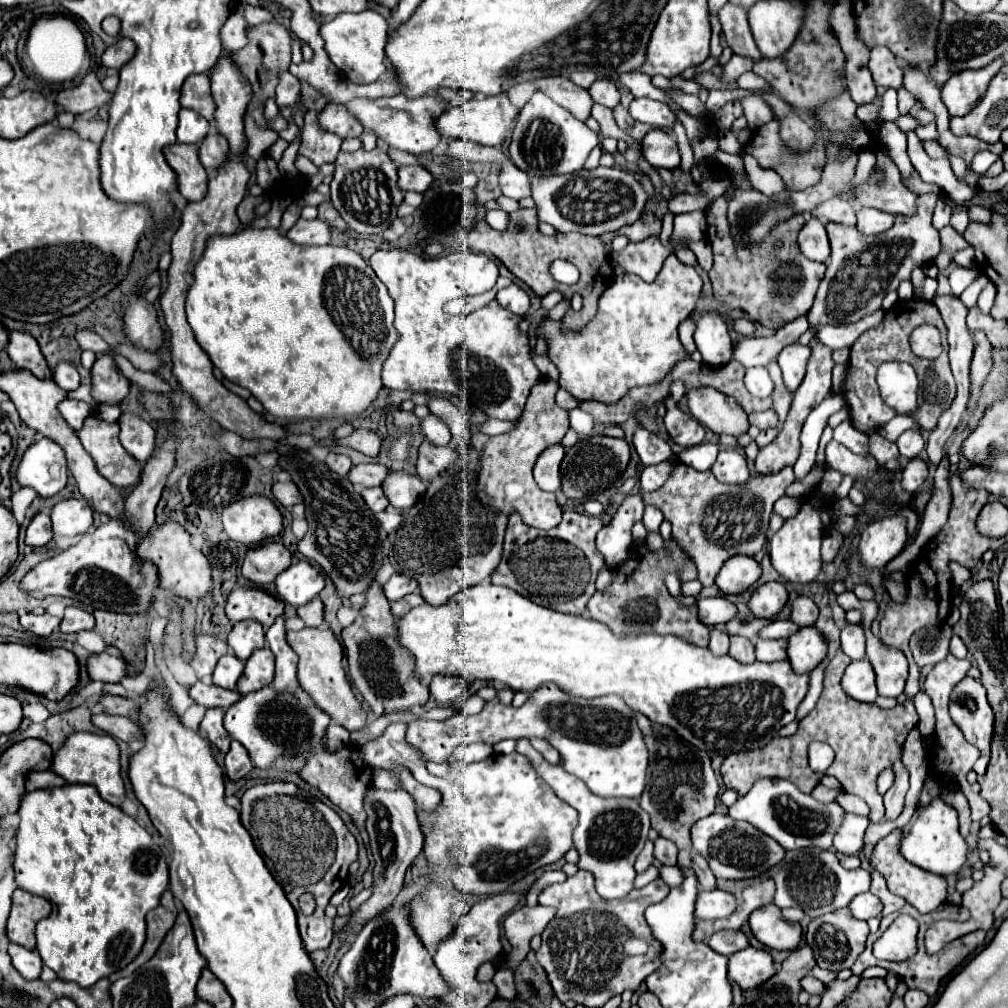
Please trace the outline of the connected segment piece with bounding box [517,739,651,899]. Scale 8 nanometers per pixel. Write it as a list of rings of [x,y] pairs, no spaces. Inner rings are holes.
[[[527,739],[517,741],[517,751],[527,755],[531,763],[535,765],[537,773],[549,783],[549,787],[571,807],[579,811],[579,827],[575,829],[573,843],[575,849],[579,851],[579,869],[585,869],[593,873],[595,877],[595,889],[603,899],[621,899],[633,889],[633,879],[635,879],[635,869],[633,863],[643,849],[647,841],[647,833],[651,829],[649,825],[649,815],[639,807],[635,799],[627,797],[599,797],[589,791],[589,787],[577,779],[575,775],[563,771],[563,767],[549,765],[533,747]]]

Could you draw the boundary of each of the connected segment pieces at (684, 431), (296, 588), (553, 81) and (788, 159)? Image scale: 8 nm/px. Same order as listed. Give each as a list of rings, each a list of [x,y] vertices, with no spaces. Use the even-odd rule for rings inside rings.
[[[675,381],[673,387],[671,387],[671,397],[665,399],[665,407],[667,407],[667,415],[663,417],[665,421],[665,427],[667,427],[667,433],[671,435],[671,439],[679,445],[679,447],[693,447],[693,445],[699,445],[705,437],[705,429],[689,415],[689,413],[683,413],[677,403],[683,399],[683,393],[685,393],[685,387],[683,383]]]
[[[299,561],[279,573],[275,585],[283,601],[291,603],[293,607],[301,607],[321,593],[321,589],[325,587],[325,579],[317,565],[311,565],[309,561]]]
[[[561,75],[547,77],[547,79],[539,79],[535,85],[545,95],[551,95],[551,99],[555,103],[569,109],[577,119],[587,121],[591,117],[593,99],[591,99],[589,91],[577,87],[569,77],[561,77]]]
[[[773,119],[771,123],[765,123],[763,127],[759,127],[759,129],[757,129],[757,135],[753,133],[751,141],[749,141],[747,147],[745,147],[745,151],[747,151],[747,153],[751,151],[751,155],[759,161],[759,165],[761,165],[763,169],[773,169],[773,171],[777,171],[777,173],[781,175],[785,187],[791,189],[791,191],[803,191],[803,189],[813,187],[813,185],[819,183],[819,175],[821,175],[821,169],[823,169],[823,165],[825,165],[825,151],[823,151],[823,149],[825,149],[825,143],[823,143],[821,135],[817,133],[817,145],[815,145],[813,151],[809,151],[807,155],[789,153],[789,151],[783,147],[783,141],[781,141],[781,137],[779,137],[779,123],[777,123],[777,119]]]

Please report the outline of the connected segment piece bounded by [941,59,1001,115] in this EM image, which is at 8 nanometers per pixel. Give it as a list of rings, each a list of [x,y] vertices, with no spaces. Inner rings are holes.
[[[1001,59],[977,71],[955,73],[941,89],[941,99],[951,115],[967,115],[985,95],[989,81],[999,73]]]

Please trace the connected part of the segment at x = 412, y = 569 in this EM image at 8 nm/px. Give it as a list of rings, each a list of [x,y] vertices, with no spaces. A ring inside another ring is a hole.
[[[541,379],[527,399],[527,407],[517,423],[515,429],[511,429],[505,435],[489,437],[489,435],[473,435],[471,443],[467,447],[457,449],[459,451],[459,463],[451,469],[443,471],[443,475],[437,475],[427,491],[423,493],[421,501],[407,509],[403,513],[403,525],[399,527],[395,535],[393,553],[397,559],[397,569],[413,577],[419,583],[421,595],[431,605],[443,605],[459,591],[473,587],[481,583],[483,579],[491,577],[495,567],[499,565],[501,551],[503,551],[503,535],[507,527],[507,519],[511,513],[519,513],[522,521],[530,527],[537,529],[551,529],[559,525],[561,511],[559,503],[555,499],[555,493],[547,493],[537,487],[533,479],[533,465],[537,457],[551,445],[559,443],[563,435],[569,429],[567,411],[555,405],[555,393],[557,383],[553,379]]]

